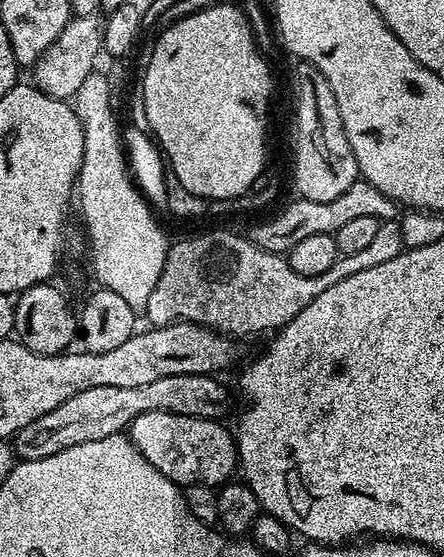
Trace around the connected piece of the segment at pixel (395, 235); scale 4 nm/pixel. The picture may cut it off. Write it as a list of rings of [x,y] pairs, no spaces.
[[[384,220],[378,225],[375,237],[367,249],[350,255],[339,255],[336,262],[318,275],[297,274],[292,270],[289,261],[281,254],[264,250],[256,246],[245,235],[234,232],[206,232],[182,240],[167,249],[164,270],[157,279],[156,287],[149,295],[144,314],[148,321],[155,327],[177,323],[192,323],[213,328],[225,335],[254,334],[256,332],[274,332],[282,328],[292,318],[300,314],[304,307],[314,302],[320,294],[324,294],[337,282],[350,278],[352,274],[358,274],[369,267],[380,266],[383,262],[399,255],[404,250],[403,235],[400,233],[398,220]]]

